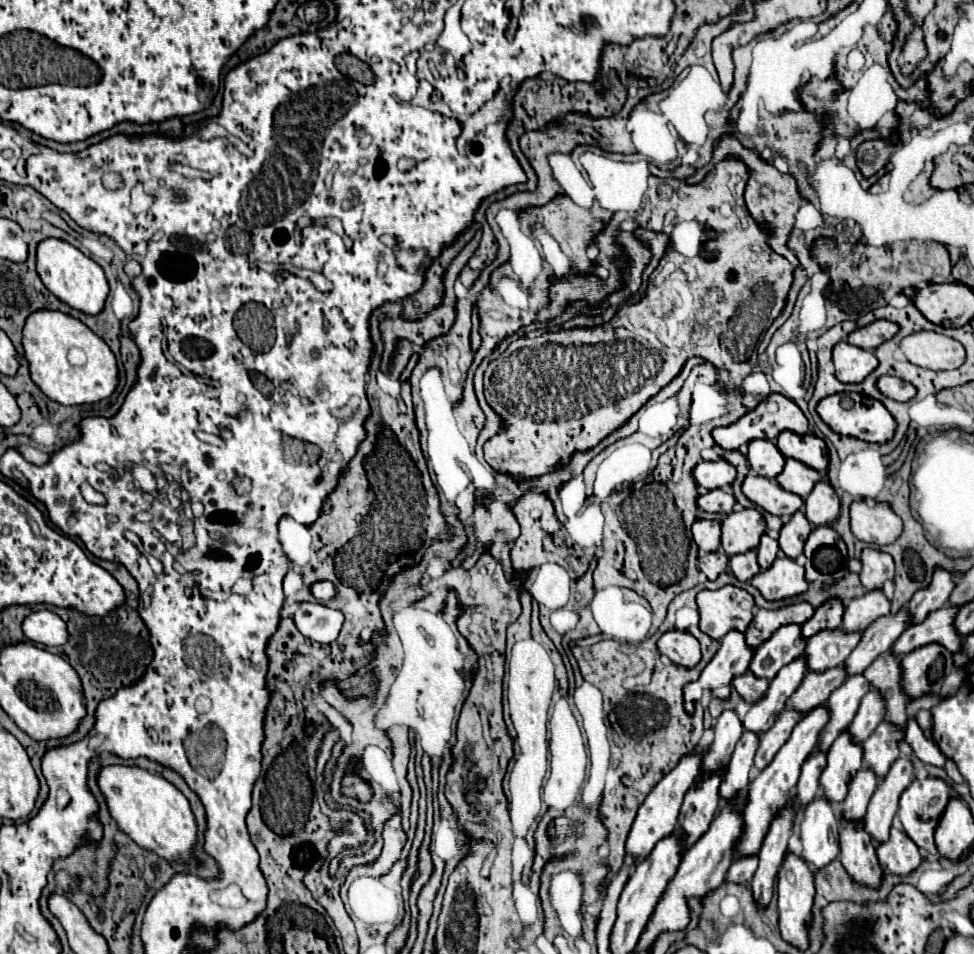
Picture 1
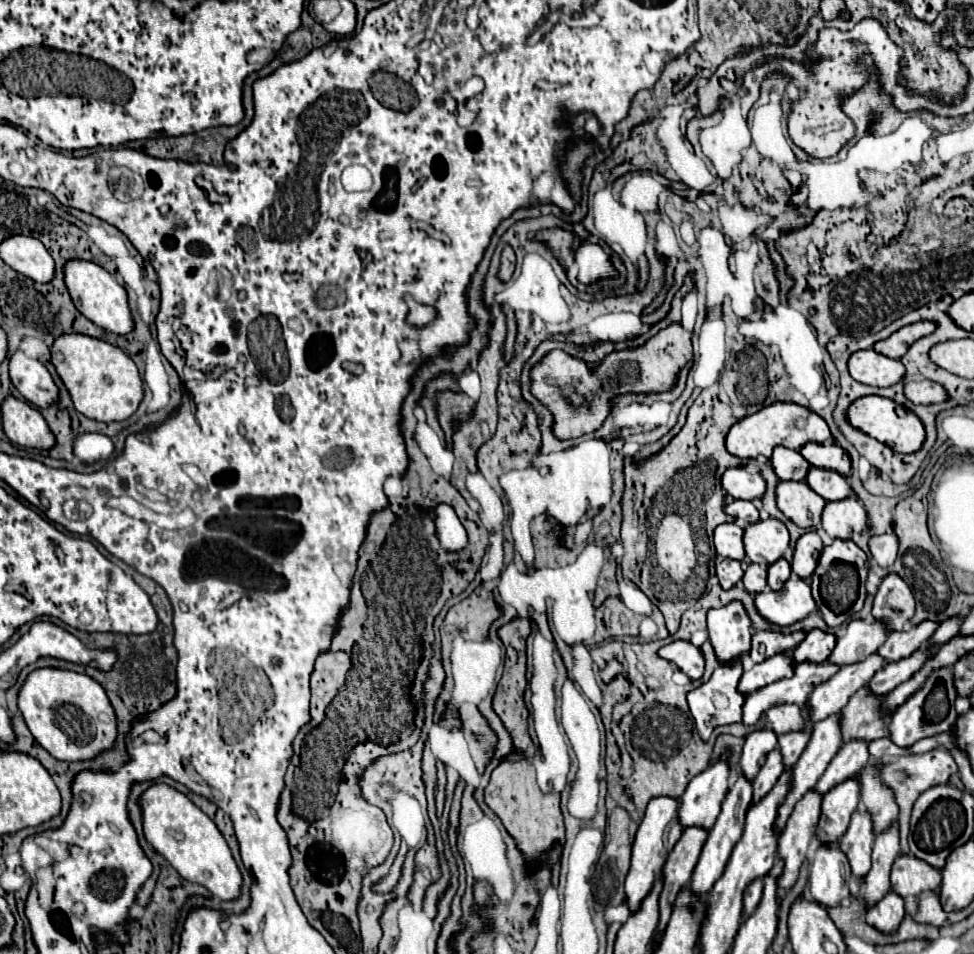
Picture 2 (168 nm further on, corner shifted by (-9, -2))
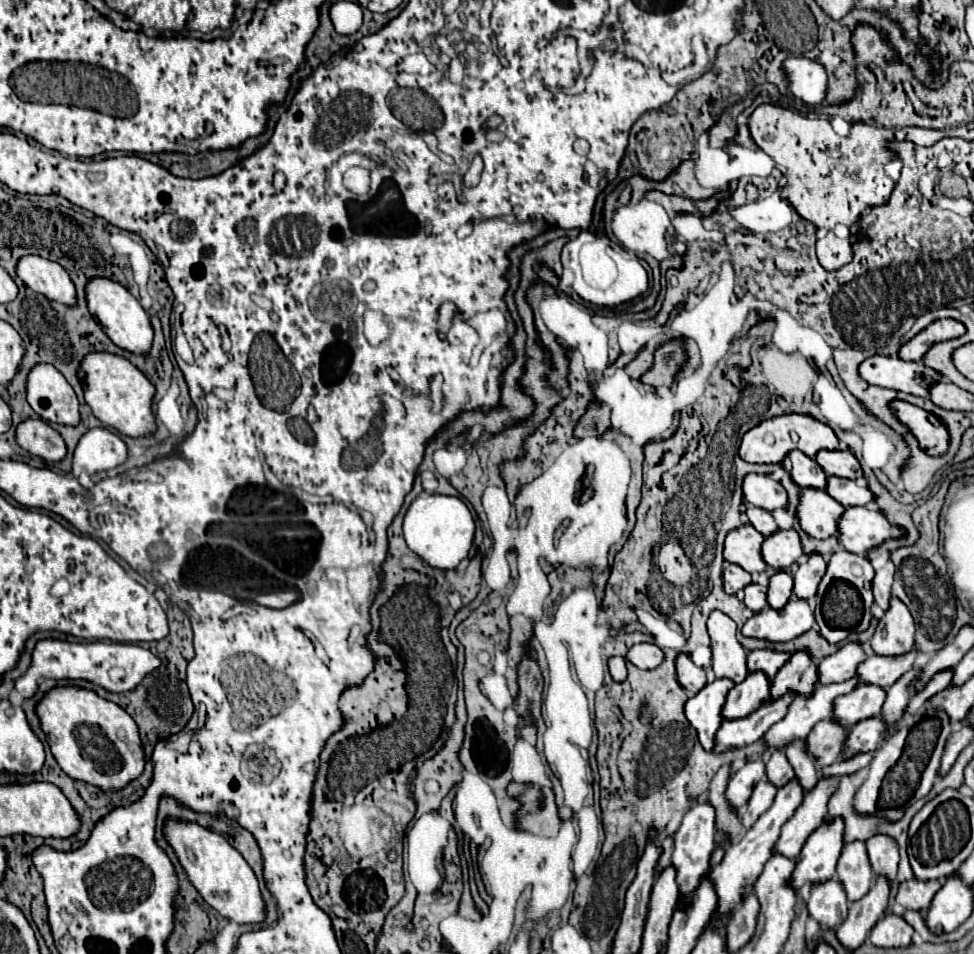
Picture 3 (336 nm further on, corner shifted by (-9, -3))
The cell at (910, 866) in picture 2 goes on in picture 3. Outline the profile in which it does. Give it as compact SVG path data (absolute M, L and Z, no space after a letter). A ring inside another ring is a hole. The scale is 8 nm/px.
M911 879L911 881L903 881L899 883L897 889L897 897L895 901L903 907L903 909L917 909L917 911L927 911L935 893L941 889L941 883L931 879L931 881L919 881L919 879Z

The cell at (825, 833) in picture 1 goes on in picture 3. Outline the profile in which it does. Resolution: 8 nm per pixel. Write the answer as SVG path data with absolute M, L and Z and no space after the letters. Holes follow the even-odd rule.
M833 877L825 883L815 883L811 887L807 909L821 925L839 925L847 915L847 895L841 881Z

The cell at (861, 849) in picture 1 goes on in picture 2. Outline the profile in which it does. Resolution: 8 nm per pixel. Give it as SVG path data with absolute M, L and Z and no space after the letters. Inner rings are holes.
M889 892L881 902L865 912L865 922L883 934L895 934L905 916L903 898Z

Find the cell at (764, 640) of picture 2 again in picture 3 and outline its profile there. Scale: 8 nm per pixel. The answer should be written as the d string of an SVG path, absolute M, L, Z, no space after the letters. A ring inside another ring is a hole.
M757 649L757 651L749 651L747 657L747 665L749 671L765 671L765 675L769 675L769 679L773 679L773 675L777 675L777 671L791 659L791 653L787 651L775 651L775 649Z

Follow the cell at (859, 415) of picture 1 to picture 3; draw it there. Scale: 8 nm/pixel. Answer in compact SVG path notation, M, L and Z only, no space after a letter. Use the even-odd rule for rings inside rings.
M899 399L891 401L889 407L895 413L895 417L913 433L919 447L927 455L941 455L947 451L949 433L945 431L945 425L933 413L927 413L921 407L915 407Z

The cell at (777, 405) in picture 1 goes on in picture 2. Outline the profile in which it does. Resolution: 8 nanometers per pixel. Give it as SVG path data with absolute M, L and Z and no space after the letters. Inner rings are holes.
M777 402L777 404L771 404L771 406L765 406L761 408L759 412L739 420L727 434L727 450L737 456L737 458L743 458L743 460L749 460L749 458L759 458L759 456L765 456L765 458L771 458L771 452L775 446L785 446L785 448L793 448L793 450L799 450L801 446L805 446L807 442L817 442L817 444L827 444L831 442L833 436L831 436L831 430L827 426L827 422L819 416L819 414L813 414L809 408L803 408L799 404L785 404L785 402Z

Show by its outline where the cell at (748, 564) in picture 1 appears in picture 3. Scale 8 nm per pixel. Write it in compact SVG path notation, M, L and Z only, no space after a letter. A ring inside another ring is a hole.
M749 583L749 585L745 587L745 599L743 599L743 603L745 603L753 613L761 611L761 609L767 605L765 599L767 599L767 587L765 587L765 585Z

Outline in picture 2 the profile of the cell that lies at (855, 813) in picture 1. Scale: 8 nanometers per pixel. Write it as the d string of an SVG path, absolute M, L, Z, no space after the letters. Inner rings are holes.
M865 810L853 812L851 824L845 836L839 840L839 848L845 852L851 872L857 878L865 878L871 868L871 848L873 848L873 832L871 832L871 818Z

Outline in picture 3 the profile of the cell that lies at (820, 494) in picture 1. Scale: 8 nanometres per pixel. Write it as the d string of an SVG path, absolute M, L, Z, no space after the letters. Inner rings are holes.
M847 507L837 521L837 531L839 543L851 553L863 553L889 537L901 535L901 529L893 527L883 513L865 507Z

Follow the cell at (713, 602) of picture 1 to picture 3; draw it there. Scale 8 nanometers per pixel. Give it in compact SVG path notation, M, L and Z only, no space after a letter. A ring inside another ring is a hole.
M713 611L707 621L711 649L713 649L713 671L715 677L727 677L733 683L741 683L749 669L747 669L747 649L737 639L737 623L721 613Z

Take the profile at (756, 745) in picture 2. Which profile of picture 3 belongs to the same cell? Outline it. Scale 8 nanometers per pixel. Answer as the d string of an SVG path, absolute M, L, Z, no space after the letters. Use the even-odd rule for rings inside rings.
M749 759L745 761L745 765L733 773L729 787L727 787L727 799L731 803L733 809L739 809L741 805L745 805L751 797L753 787L765 777L765 763L763 759Z

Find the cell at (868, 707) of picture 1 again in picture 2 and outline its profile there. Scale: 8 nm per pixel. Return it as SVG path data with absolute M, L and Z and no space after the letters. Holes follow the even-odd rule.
M853 740L853 742L843 744L813 790L821 796L827 794L833 786L849 780L857 770L861 770L869 762L869 758L871 756L867 752L867 742Z

